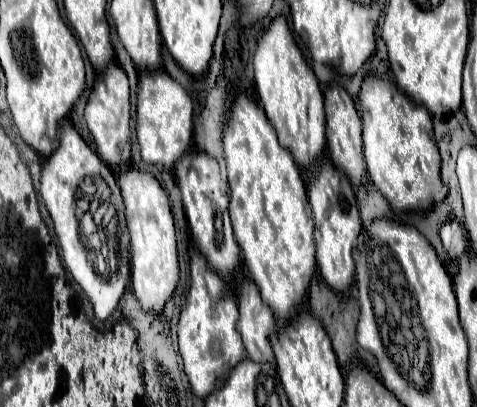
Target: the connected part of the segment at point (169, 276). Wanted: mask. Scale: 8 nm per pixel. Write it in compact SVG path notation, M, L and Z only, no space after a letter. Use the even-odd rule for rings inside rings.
M134 166L124 168L124 172L114 170L114 174L126 204L126 220L132 244L132 290L140 308L158 316L178 284L178 254L170 202L152 174L140 172Z

